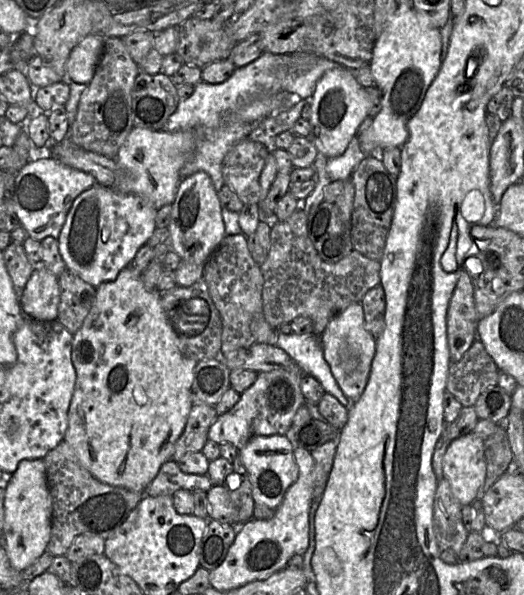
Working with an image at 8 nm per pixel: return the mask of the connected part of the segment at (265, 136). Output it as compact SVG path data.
M298 100L293 107L288 110L276 112L256 124L256 127L248 136L249 139L260 142L273 152L275 147L275 138L282 132L292 131L295 122L301 118L301 111L305 100Z

